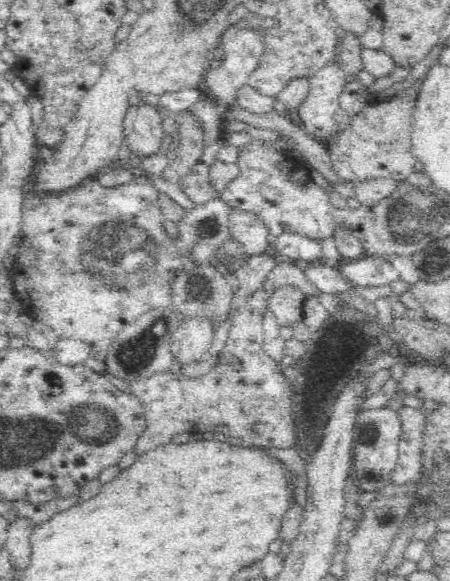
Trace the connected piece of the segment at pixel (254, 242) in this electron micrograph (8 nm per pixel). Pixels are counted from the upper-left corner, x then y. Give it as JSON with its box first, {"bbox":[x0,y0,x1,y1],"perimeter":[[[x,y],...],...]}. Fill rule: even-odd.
{"bbox":[227,206,267,255],"perimeter":[[[229,206],[227,223],[232,238],[243,246],[246,255],[264,252],[267,246],[267,228],[256,214]]]}

